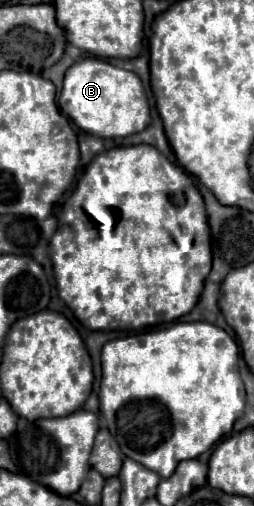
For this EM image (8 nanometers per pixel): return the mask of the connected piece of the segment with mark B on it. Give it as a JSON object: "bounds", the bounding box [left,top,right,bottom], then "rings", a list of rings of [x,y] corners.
{"bounds":[58,58,150,138],"rings":[[[82,58],[66,70],[58,104],[62,114],[72,118],[78,128],[100,138],[130,136],[142,132],[150,124],[148,98],[140,78],[100,58]]]}

